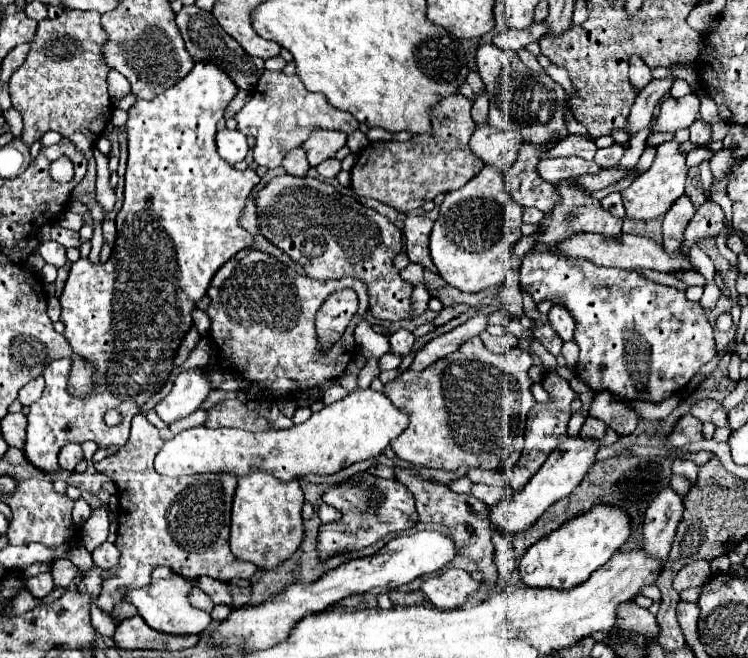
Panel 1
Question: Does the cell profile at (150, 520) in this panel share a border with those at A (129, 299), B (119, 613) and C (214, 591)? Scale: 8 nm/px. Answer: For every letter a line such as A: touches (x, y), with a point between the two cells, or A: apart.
A: touches (129, 432)
B: touches (114, 605)
C: touches (211, 577)

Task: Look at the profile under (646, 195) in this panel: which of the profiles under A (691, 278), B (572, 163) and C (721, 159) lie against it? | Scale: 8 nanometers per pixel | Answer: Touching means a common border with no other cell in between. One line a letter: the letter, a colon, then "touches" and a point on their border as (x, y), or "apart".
A: apart
B: apart
C: apart

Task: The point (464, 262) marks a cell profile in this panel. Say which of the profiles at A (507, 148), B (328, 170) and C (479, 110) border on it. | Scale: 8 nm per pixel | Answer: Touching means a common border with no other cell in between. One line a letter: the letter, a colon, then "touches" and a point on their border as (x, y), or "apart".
A: touches (495, 167)
B: apart
C: apart

